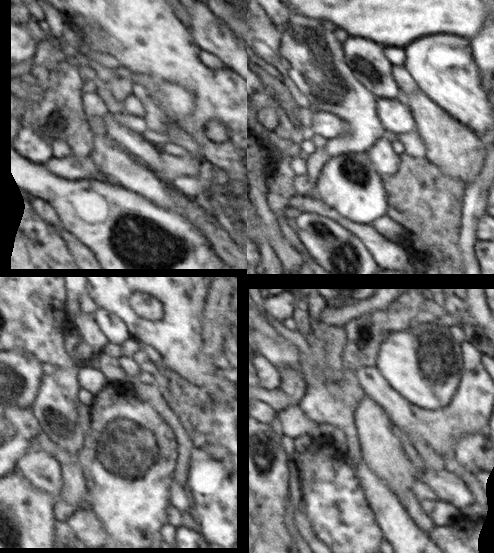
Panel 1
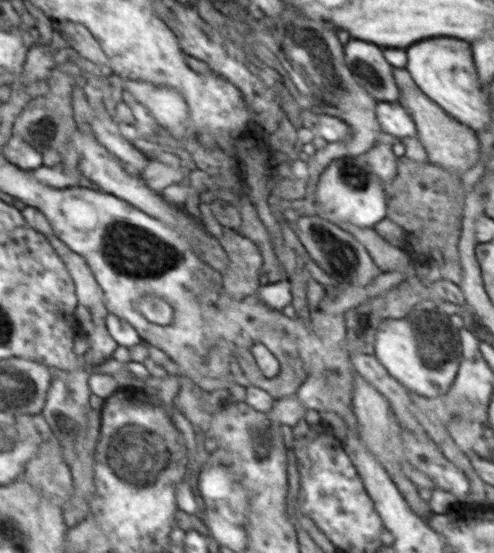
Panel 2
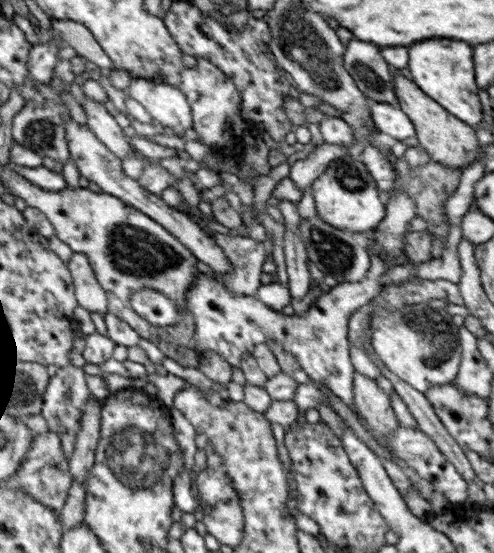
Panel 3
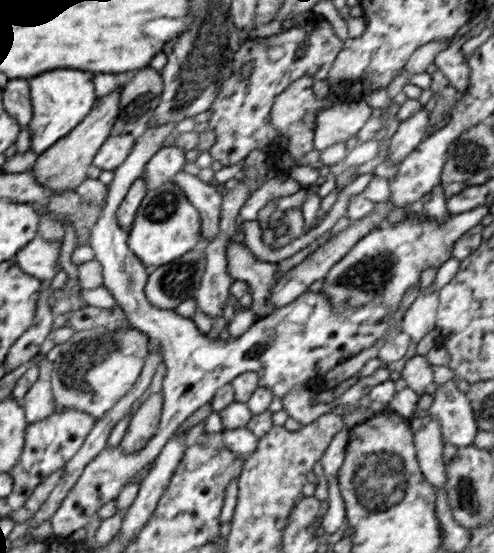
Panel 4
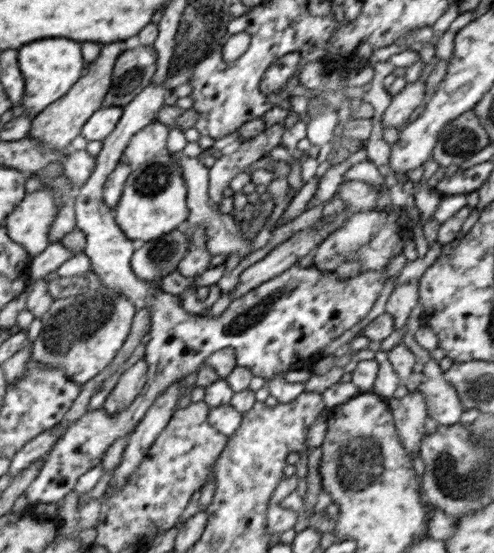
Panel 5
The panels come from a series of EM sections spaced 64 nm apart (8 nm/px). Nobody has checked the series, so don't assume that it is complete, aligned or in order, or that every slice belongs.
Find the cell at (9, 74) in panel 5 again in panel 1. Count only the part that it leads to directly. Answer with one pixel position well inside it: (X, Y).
(491, 47)

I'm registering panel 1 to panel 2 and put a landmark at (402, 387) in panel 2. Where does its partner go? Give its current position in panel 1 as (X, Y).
(403, 399)

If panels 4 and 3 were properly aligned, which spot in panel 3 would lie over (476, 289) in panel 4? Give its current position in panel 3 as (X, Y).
(34, 271)

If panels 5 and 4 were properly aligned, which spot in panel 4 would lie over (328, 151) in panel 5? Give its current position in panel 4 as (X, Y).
(341, 173)

